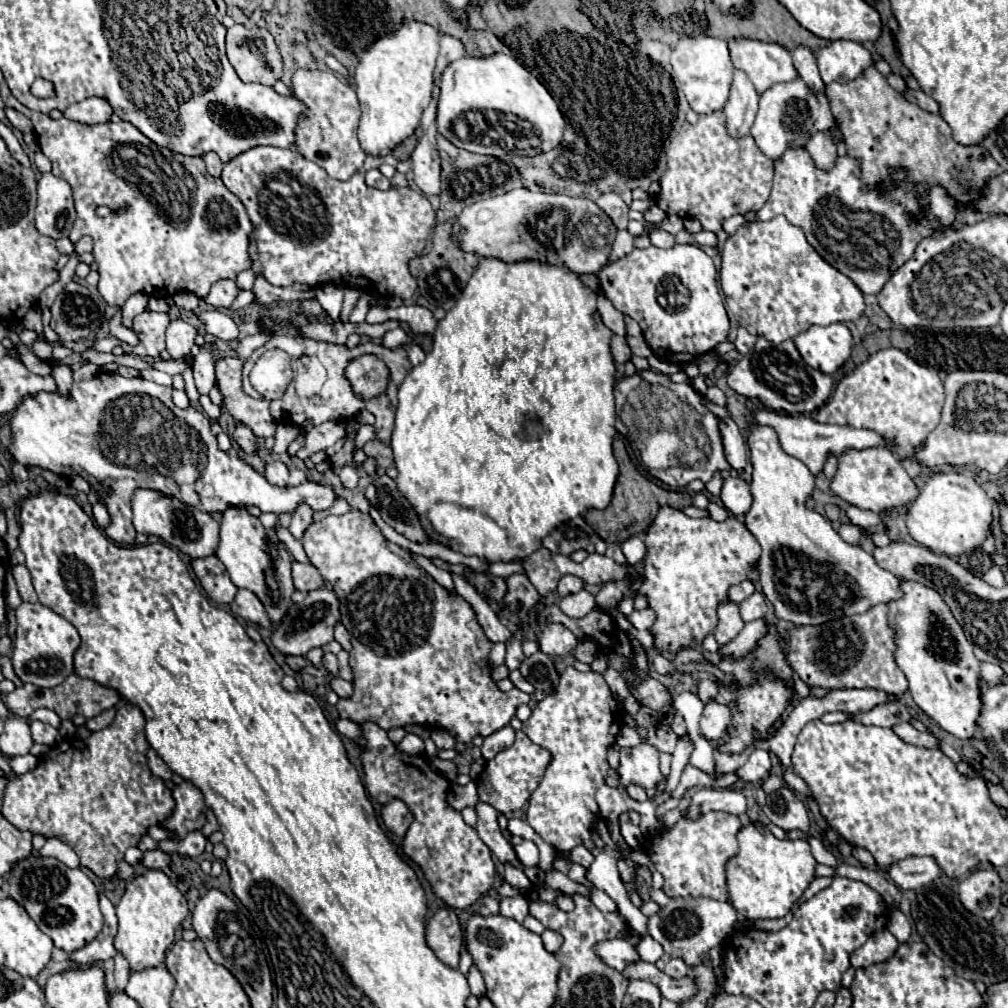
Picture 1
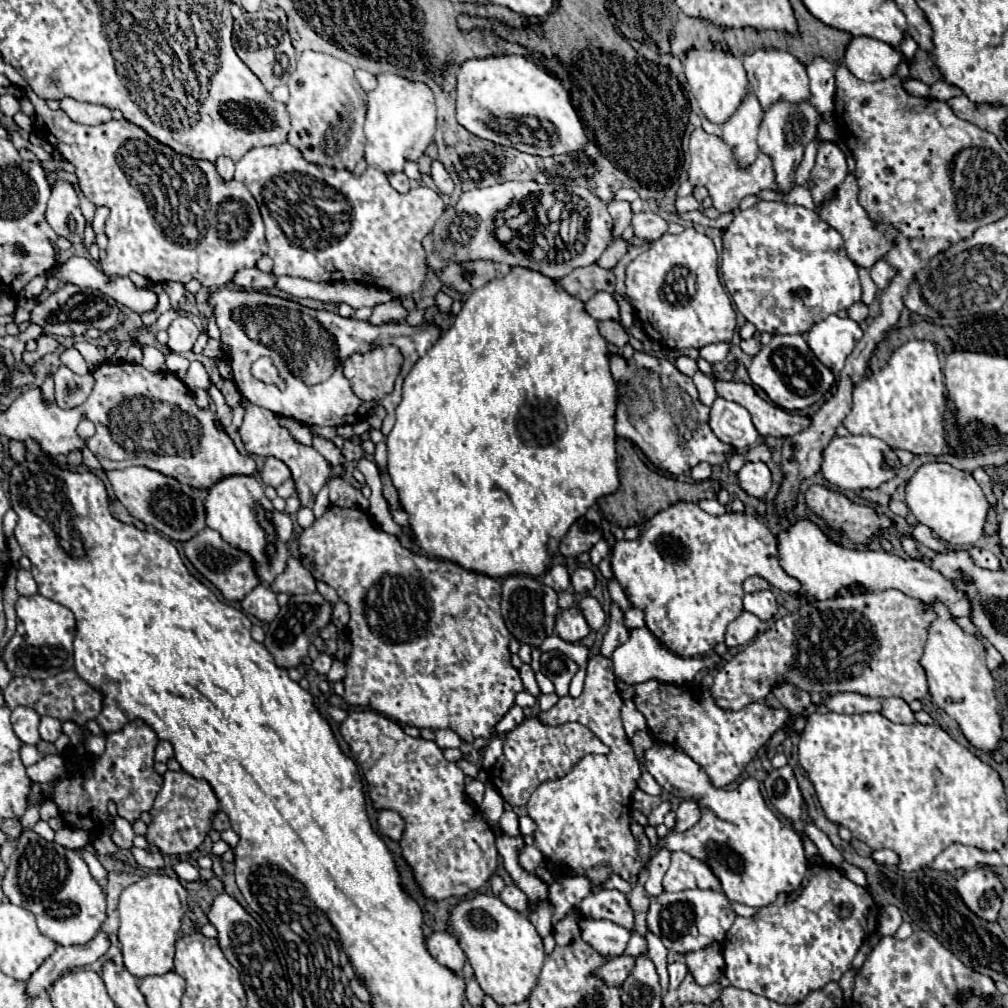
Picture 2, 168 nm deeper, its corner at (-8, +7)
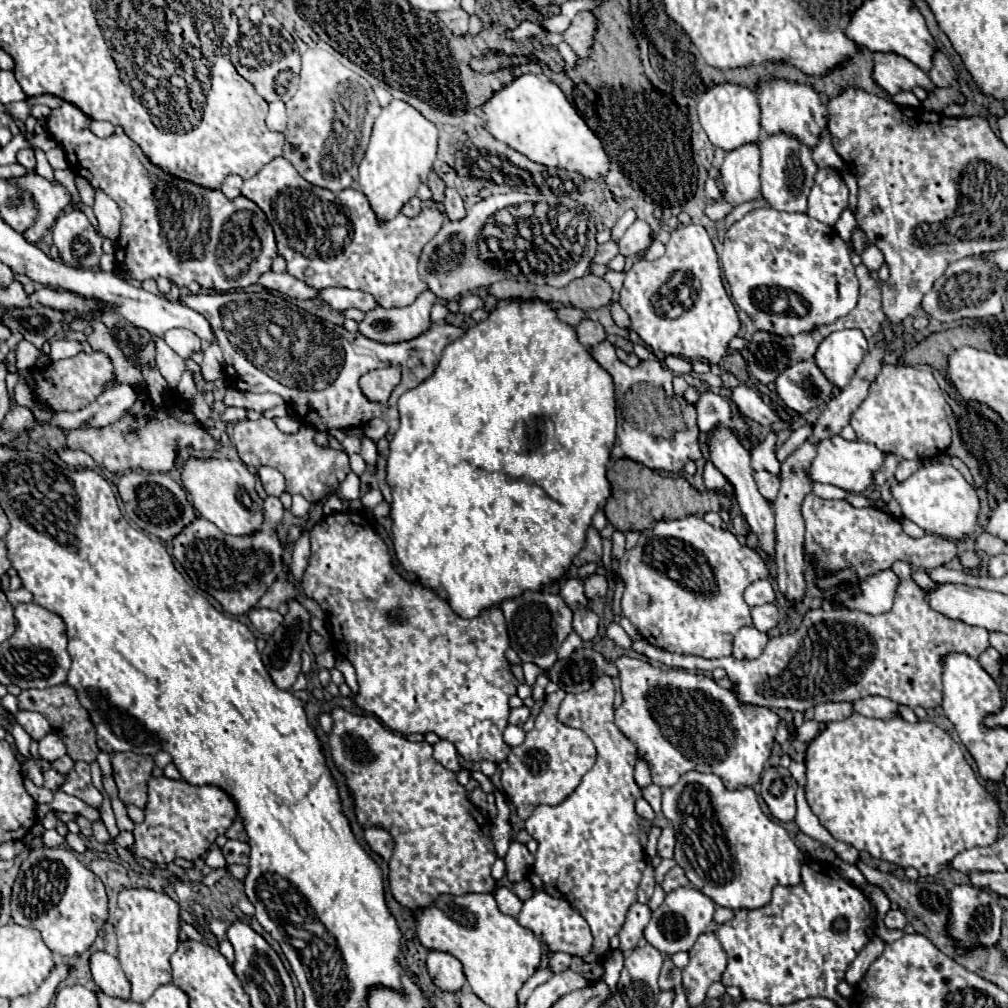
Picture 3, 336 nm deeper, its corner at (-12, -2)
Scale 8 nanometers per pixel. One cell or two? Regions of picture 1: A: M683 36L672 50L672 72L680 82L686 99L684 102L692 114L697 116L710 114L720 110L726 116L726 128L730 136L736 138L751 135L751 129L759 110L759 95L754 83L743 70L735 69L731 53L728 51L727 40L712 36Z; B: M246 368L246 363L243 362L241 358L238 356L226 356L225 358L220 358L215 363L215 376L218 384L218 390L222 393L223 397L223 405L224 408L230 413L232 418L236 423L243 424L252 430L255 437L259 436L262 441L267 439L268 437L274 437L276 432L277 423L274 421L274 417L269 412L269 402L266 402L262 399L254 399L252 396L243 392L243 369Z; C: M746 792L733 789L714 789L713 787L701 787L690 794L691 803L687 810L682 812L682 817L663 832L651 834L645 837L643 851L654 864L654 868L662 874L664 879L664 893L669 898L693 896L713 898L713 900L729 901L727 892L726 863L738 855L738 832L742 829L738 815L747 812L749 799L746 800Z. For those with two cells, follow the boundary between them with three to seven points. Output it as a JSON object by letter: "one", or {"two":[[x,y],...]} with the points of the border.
{"A":{"two":[[735,69],[732,72],[728,97],[723,105],[723,109]]},"B":"one","C":{"two":[[687,808],[686,813],[692,818],[703,811],[709,810],[721,810],[737,815]]}}

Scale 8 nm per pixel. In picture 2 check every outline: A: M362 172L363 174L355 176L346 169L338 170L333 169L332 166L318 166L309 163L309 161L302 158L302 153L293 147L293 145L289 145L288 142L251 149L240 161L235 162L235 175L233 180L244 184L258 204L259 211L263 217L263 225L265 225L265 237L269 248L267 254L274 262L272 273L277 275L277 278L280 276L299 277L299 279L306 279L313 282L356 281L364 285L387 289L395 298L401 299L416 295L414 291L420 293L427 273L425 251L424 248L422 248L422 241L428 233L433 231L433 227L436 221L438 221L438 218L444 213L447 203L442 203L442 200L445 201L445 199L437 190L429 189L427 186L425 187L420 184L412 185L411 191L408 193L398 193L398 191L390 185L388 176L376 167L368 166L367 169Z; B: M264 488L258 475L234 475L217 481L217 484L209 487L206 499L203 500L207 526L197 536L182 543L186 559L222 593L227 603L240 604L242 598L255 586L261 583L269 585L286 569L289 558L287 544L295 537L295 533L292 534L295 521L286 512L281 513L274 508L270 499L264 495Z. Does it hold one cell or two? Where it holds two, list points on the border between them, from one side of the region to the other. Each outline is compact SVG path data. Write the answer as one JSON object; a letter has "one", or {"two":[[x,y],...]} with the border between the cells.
{"A":"one","B":{"two":[[206,526],[213,528],[229,544],[245,551],[253,561],[256,574],[262,582]]}}

